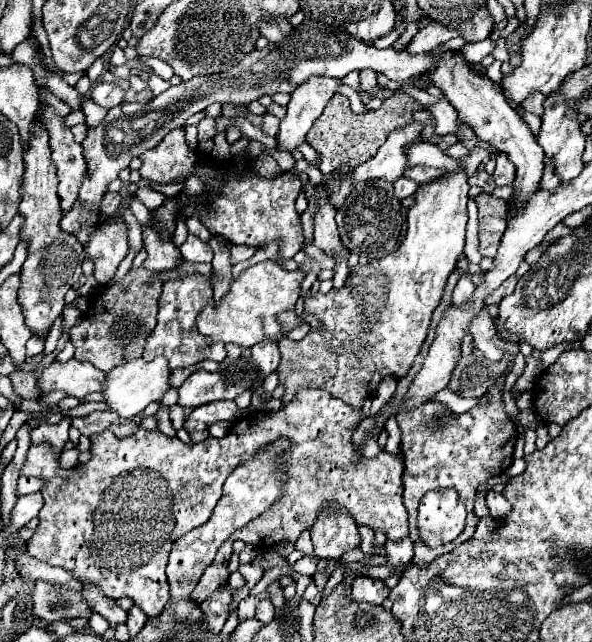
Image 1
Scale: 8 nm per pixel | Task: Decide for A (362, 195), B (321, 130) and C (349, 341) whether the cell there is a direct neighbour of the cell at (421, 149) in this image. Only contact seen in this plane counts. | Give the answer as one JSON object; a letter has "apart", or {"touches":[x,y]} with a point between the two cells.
{"A":"apart","B":"apart","C":{"touches":[450,168]}}

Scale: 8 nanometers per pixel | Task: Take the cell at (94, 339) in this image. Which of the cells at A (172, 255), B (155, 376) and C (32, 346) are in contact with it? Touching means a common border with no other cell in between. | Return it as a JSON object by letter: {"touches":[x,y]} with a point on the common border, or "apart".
{"A":{"touches":[149,269]},"B":{"touches":[123,363]},"C":"apart"}

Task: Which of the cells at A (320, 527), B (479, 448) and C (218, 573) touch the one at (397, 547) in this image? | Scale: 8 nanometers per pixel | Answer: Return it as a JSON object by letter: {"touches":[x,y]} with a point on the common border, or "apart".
{"A":"apart","B":{"touches":[413,547]},"C":{"touches":[397,539]}}

